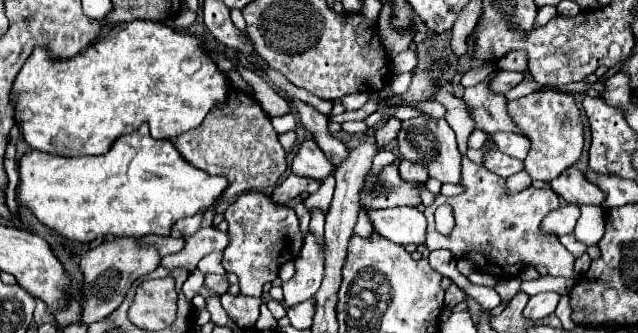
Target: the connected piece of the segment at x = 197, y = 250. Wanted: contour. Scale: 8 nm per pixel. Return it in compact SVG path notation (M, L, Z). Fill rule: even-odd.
M206 227L206 229L198 229L194 235L184 237L186 245L180 253L176 255L166 255L162 257L162 265L166 269L174 269L174 267L184 267L188 271L194 271L198 261L212 253L212 251L224 251L230 243L228 233L216 229L216 227Z

